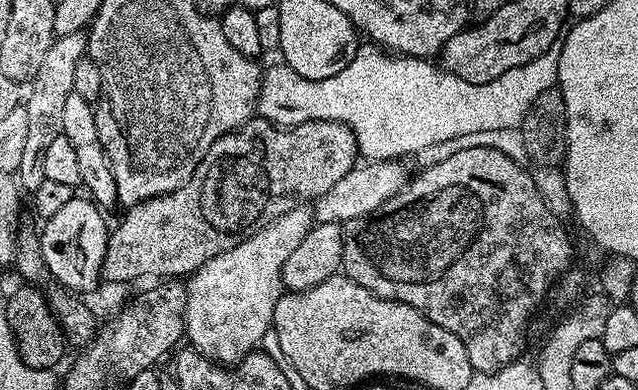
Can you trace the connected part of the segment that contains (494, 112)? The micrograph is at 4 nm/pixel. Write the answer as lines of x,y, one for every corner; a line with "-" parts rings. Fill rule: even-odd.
362,45
354,52
352,61
336,77
305,79
292,68
266,67
264,71
264,117
275,127
295,127
308,121
336,121
347,123
358,144
358,155
366,161
380,159
399,160
402,156
422,152
426,147
436,147
442,141
481,130
521,128
528,105
544,93
544,89
555,86
558,81
560,46
552,45
540,57
528,61
522,67
508,69
491,83
469,83
460,77
422,57
411,57
397,53
387,53
374,45

